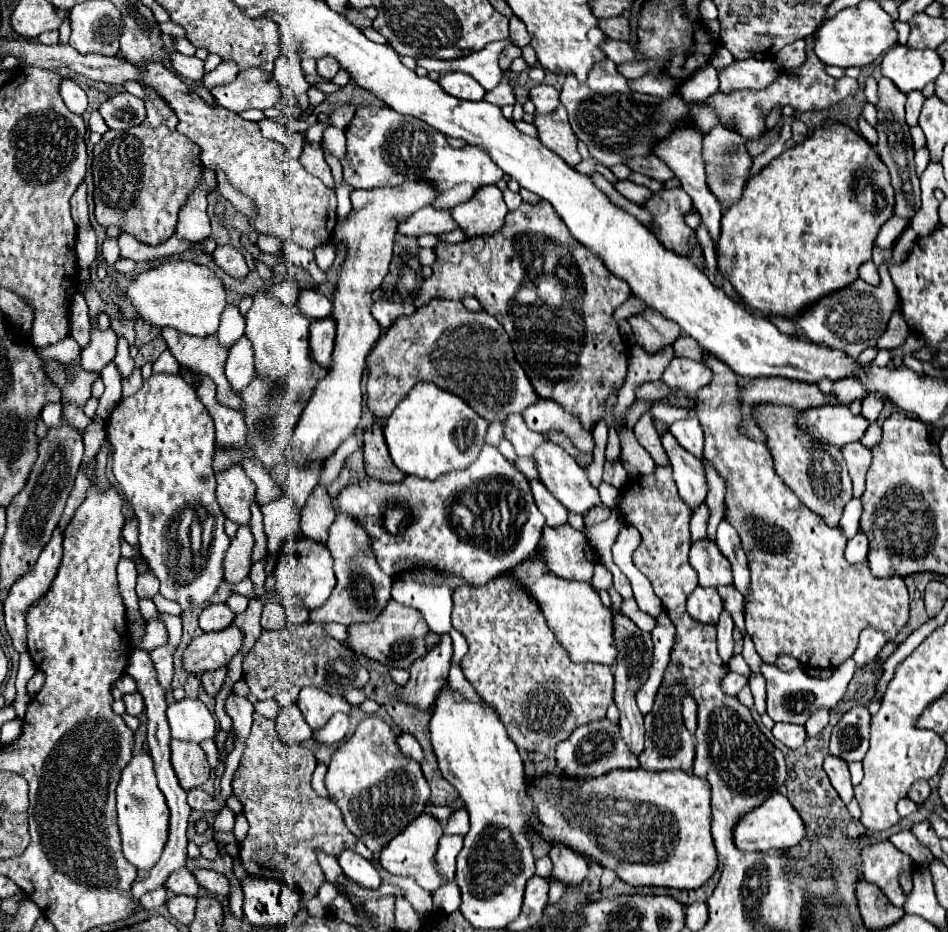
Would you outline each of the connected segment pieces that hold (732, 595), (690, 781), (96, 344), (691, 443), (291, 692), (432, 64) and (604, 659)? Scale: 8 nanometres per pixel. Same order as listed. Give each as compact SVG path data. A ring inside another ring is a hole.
M726 585L726 587L718 587L718 593L720 593L722 601L724 601L724 607L730 611L736 627L738 627L742 633L746 633L746 631L744 631L744 629L746 629L746 627L744 627L744 615L742 615L742 605L744 605L744 601L742 601L740 591L738 591L734 585Z
M614 769L602 777L566 777L566 775L554 775L554 773L546 773L540 777L528 777L528 785L530 785L530 797L534 801L534 813L530 815L530 827L550 845L562 843L566 847L572 847L576 853L582 853L584 857L588 857L588 861L598 863L610 871L614 871L618 875L618 879L622 879L624 883L632 885L632 887L668 887L668 889L698 889L702 887L716 871L718 867L718 853L716 847L712 843L712 835L710 835L710 789L708 789L708 781L702 781L696 775L684 773L684 771L644 771L644 769Z
M92 319L92 339L90 339L90 345L82 349L82 353L88 353L88 367L94 369L94 373L100 373L100 369L104 369L106 363L114 359L116 341L118 337L112 329L100 331L96 319Z
M688 417L682 421L676 421L674 425L670 425L668 429L674 439L678 441L678 445L682 445L688 453L692 453L694 457L702 457L702 445L704 445L704 433L702 427L698 425L696 417Z
M291 685L289 688L282 690L276 695L275 700L279 707L288 707L288 705L295 704L298 699L300 689L295 685Z
M494 41L490 45L486 45L482 51L470 53L462 59L454 59L454 61L438 61L438 59L416 59L422 61L420 67L428 69L428 71L464 71L468 75L472 75L486 91L492 91L500 79L502 79L502 69L498 67L498 55L500 51L510 45L510 41Z
M538 557L514 569L514 577L540 603L548 625L552 627L558 641L568 651L574 663L590 661L590 663L600 663L600 665L612 665L616 661L618 653L614 649L612 611L602 605L598 593L592 589L590 583L566 581L566 579L550 575L546 573L544 561Z

